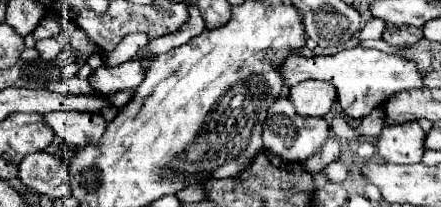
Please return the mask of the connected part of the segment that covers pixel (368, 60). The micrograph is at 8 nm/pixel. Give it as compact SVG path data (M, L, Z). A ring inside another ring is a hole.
M361 47L347 49L341 53L329 55L329 57L325 57L325 55L313 55L313 57L293 55L283 61L281 71L287 81L287 87L293 87L293 85L313 79L313 77L329 81L336 89L343 112L351 119L361 119L361 117L369 115L369 111L381 107L383 103L387 103L387 99L391 99L391 95L395 95L399 91L423 87L421 75L413 61L401 59L397 55L387 55L377 49L361 49Z

